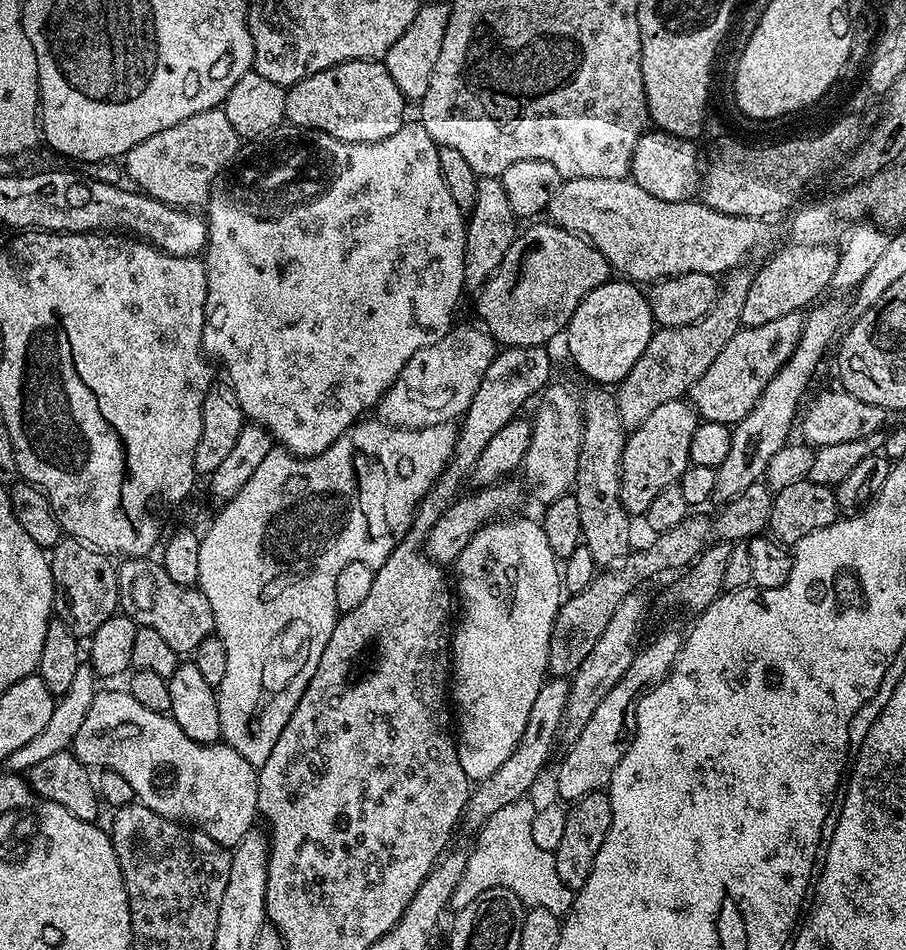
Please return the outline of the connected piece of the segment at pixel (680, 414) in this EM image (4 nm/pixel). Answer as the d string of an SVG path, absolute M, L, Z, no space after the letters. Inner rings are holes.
M687 399L658 406L642 426L631 429L624 441L620 467L620 501L629 514L643 514L666 486L677 483L690 463L688 455L696 433L698 415Z

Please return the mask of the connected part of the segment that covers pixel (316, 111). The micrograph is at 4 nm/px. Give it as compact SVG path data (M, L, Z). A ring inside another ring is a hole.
M379 59L351 60L318 70L284 93L285 121L297 128L325 132L348 144L378 142L390 138L406 122L404 95L394 86L386 66Z

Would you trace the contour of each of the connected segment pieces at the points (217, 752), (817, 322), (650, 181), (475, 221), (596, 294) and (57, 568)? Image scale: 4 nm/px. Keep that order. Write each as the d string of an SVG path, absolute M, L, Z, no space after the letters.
M126 690L97 691L70 751L89 769L122 774L122 778L126 778L136 792L136 800L154 810L154 814L198 828L219 844L239 844L244 835L253 831L255 824L252 823L258 820L256 807L260 787L256 781L258 772L253 764L246 762L238 750L226 743L199 744L194 742L194 738L186 738L186 734L182 734L182 726L178 726L171 715L150 710L150 706L142 706L142 702L138 702L138 698Z
M832 299L836 300L828 300L825 304L817 303L807 313L804 319L804 329L794 346L794 354L784 363L782 370L774 374L766 390L762 390L754 410L750 410L750 414L746 414L746 418L742 418L742 422L738 422L732 428L730 451L722 461L722 466L715 468L718 482L714 482L714 497L717 501L733 500L735 496L743 494L746 486L761 483L765 479L770 458L789 443L791 436L788 435L791 434L792 428L794 432L794 425L801 415L802 405L805 403L804 395L807 394L808 387L812 384L812 375L815 374L816 367L823 362L828 347L832 343L833 345L837 343L842 332L840 323L844 320L844 312L846 316L846 304L845 301L844 304L840 301L843 299Z
M660 129L645 131L635 146L631 160L631 179L642 190L663 201L684 201L691 199L702 182L700 152L693 139L685 136L670 135Z
M481 176L477 179L476 189L474 190L474 206L472 211L466 216L466 250L464 251L464 290L465 293L475 294L480 291L480 287L490 278L494 270L506 258L506 250L516 241L518 235L518 218L512 212L510 198L506 198L506 190L502 182L495 176Z
M610 278L602 286L590 290L586 298L574 310L566 329L568 336L568 352L572 355L572 360L576 363L576 368L584 376L589 376L596 386L616 386L620 381L634 370L634 362L642 358L646 346L650 342L654 331L654 321L652 311L648 305L647 295L643 291L639 292L637 285L627 278Z
M62 538L50 549L52 561L52 581L56 587L54 601L55 615L68 627L78 638L90 638L106 618L117 615L120 602L120 587L118 586L117 565L111 564L109 557L99 548L91 548L81 540Z

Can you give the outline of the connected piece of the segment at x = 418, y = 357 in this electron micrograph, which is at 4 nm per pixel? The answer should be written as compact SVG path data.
M476 324L455 325L438 342L423 347L410 358L377 404L377 417L397 428L425 428L463 417L497 351L487 329Z

